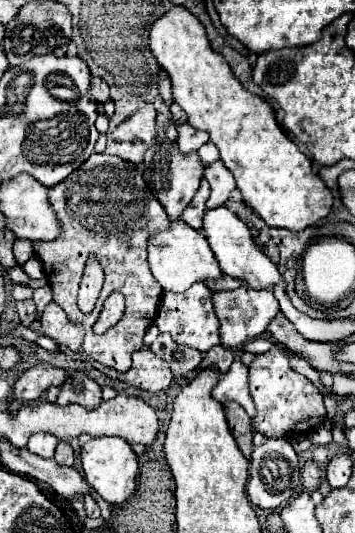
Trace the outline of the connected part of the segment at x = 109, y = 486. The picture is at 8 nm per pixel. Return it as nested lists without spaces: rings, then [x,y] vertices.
[[[102,436],[86,442],[82,446],[82,468],[92,488],[110,504],[122,504],[136,492],[138,456],[130,444],[118,436]]]

